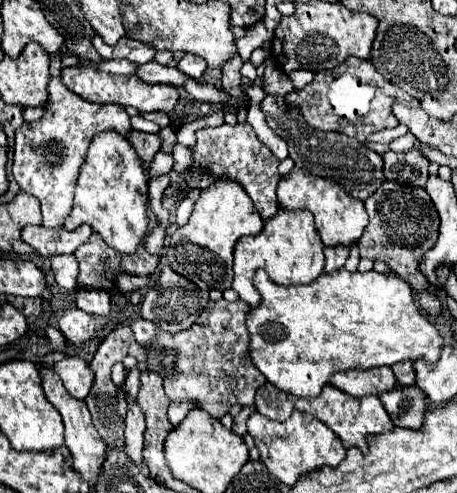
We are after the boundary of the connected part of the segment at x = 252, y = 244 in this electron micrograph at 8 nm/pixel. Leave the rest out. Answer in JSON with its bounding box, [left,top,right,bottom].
[232,209,324,307]

